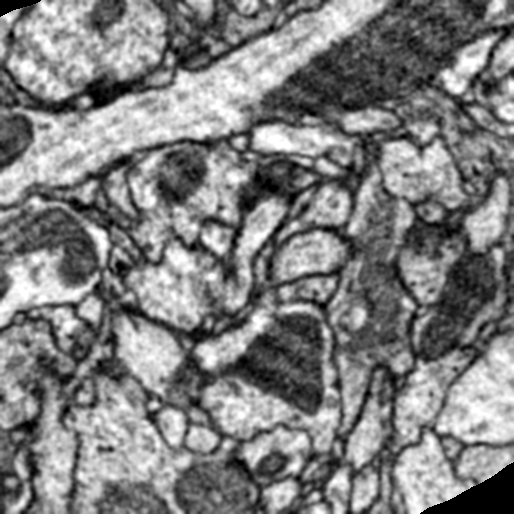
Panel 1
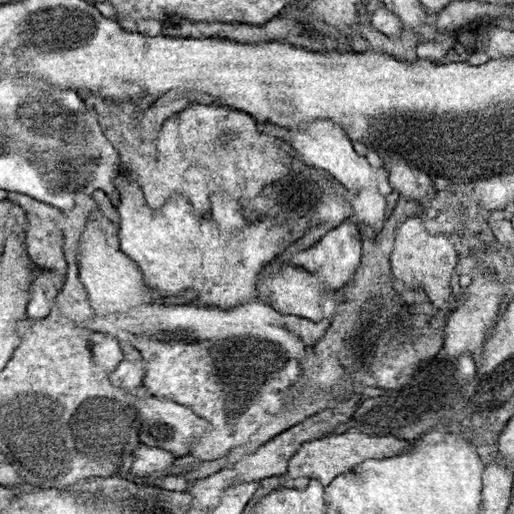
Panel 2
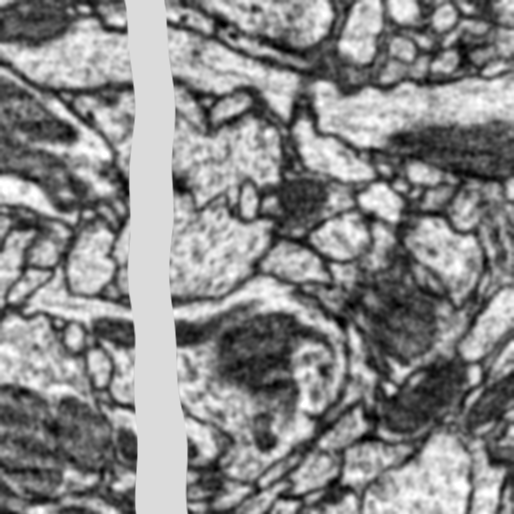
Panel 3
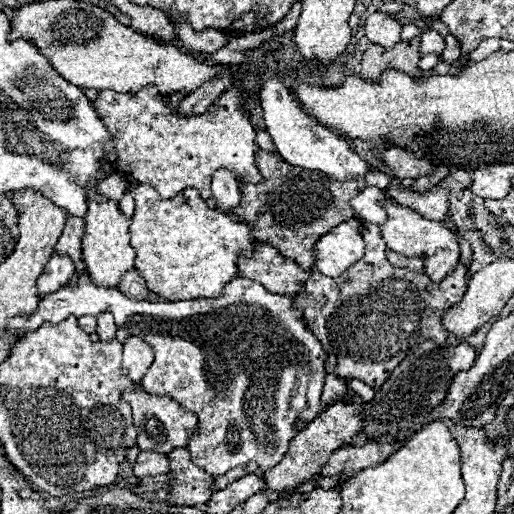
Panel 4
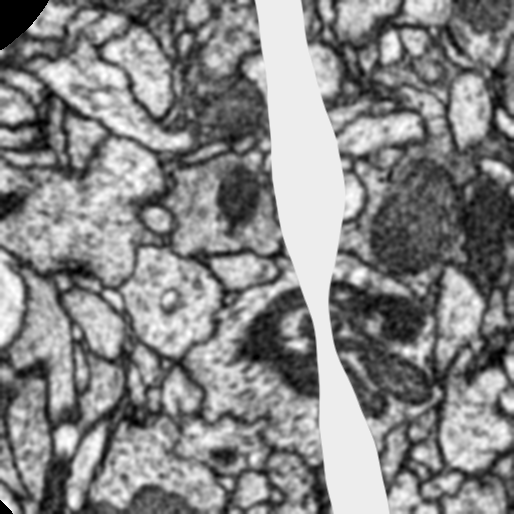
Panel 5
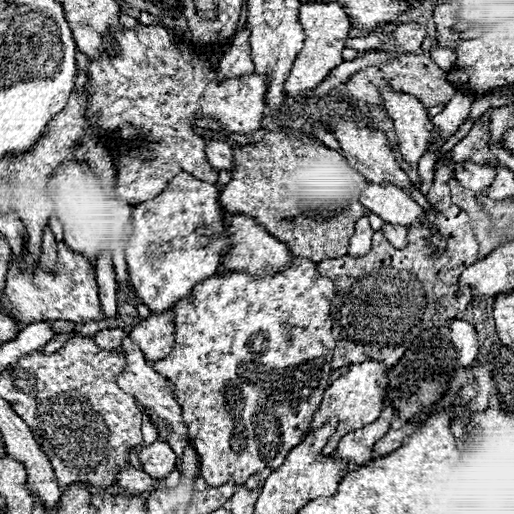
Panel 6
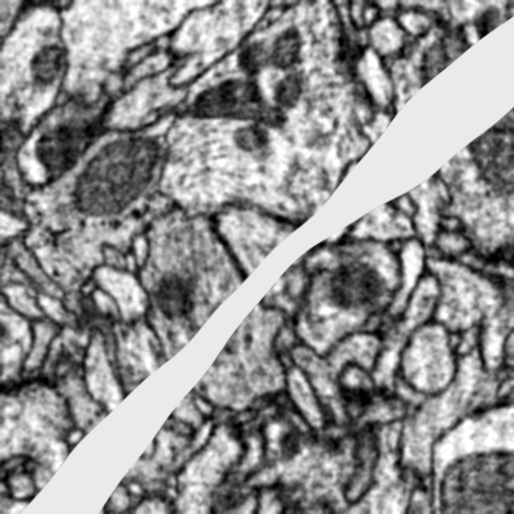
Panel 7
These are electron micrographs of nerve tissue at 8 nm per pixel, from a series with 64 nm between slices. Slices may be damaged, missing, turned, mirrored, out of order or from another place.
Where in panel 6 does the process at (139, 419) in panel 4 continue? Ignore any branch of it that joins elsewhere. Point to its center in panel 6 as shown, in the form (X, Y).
(152, 392)

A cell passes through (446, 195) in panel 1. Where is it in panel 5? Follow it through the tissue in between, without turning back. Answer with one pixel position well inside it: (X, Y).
(362, 137)

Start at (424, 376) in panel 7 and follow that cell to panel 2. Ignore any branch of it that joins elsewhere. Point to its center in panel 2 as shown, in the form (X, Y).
(113, 281)

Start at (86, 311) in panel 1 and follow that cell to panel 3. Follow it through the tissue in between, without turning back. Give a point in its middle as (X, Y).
(254, 360)

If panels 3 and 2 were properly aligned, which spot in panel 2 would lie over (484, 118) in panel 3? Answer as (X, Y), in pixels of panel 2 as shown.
(464, 111)

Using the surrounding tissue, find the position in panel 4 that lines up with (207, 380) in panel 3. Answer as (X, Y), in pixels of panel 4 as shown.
(202, 375)

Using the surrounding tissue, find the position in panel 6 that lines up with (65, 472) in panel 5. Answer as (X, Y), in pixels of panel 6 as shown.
(5, 333)

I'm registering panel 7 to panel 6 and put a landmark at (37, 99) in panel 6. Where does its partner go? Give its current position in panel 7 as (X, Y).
(462, 440)

